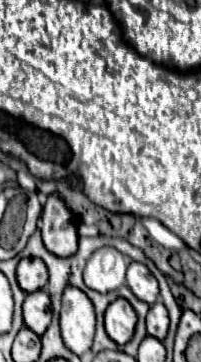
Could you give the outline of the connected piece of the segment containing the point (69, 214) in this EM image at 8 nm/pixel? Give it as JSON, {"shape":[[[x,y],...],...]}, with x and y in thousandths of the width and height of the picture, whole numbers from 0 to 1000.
{"shape":[[[254,533],[214,572],[204,644],[224,682],[284,710],[343,710],[383,693],[383,594],[284,533]]]}

